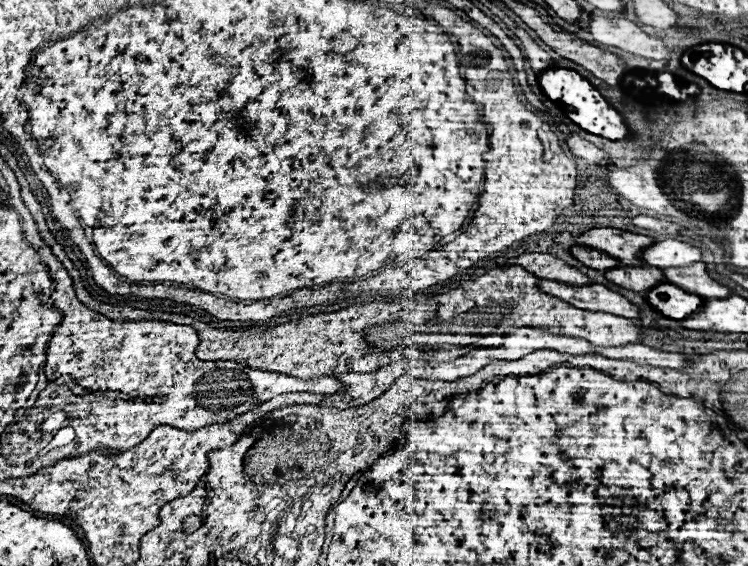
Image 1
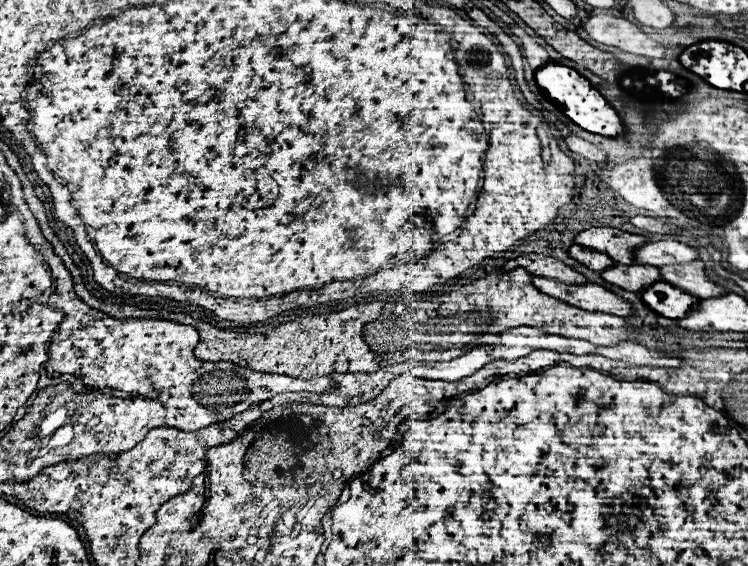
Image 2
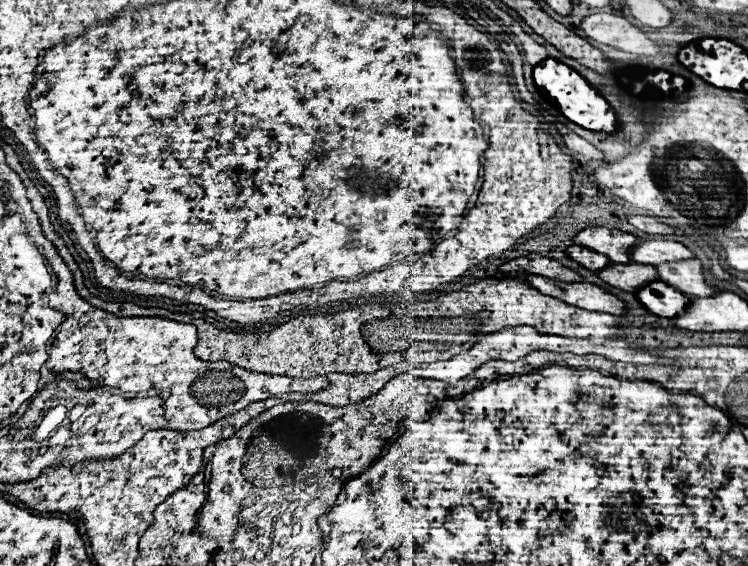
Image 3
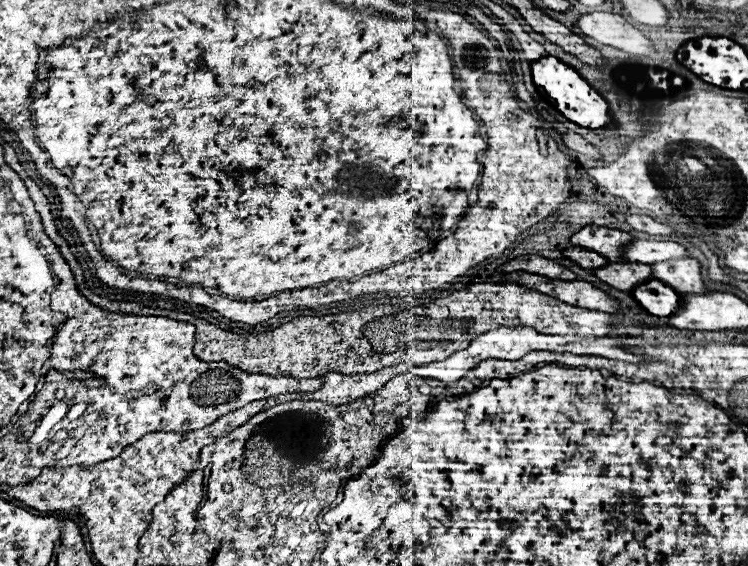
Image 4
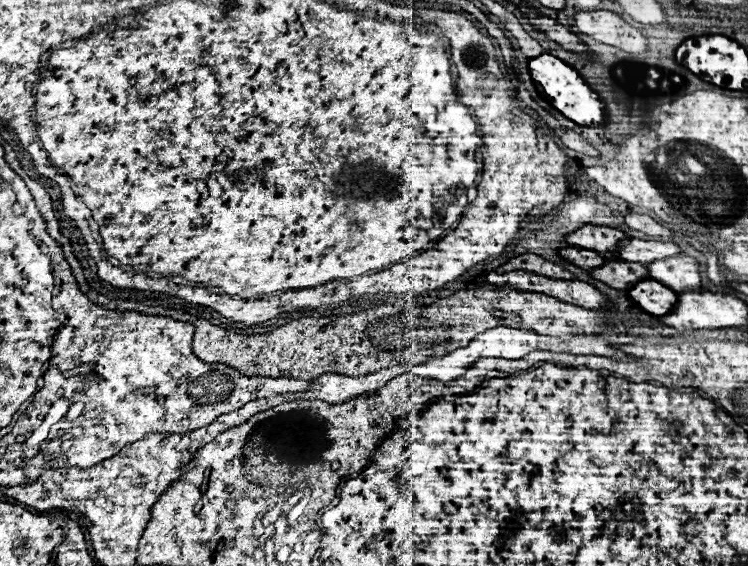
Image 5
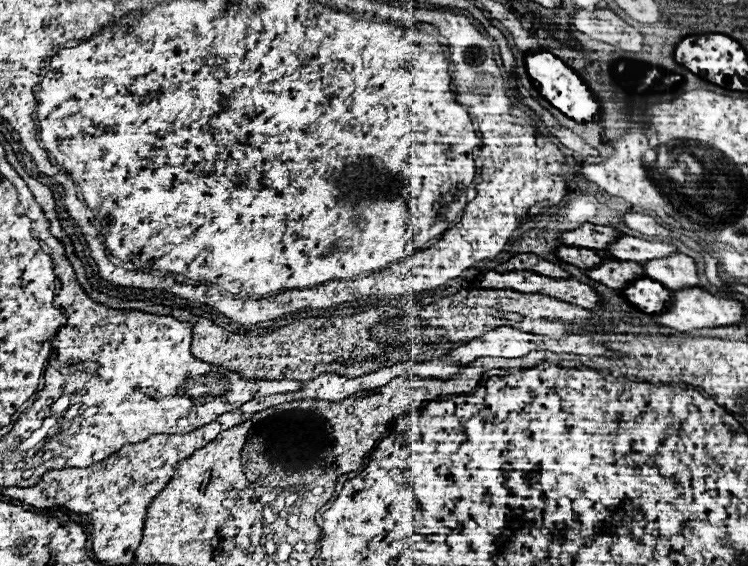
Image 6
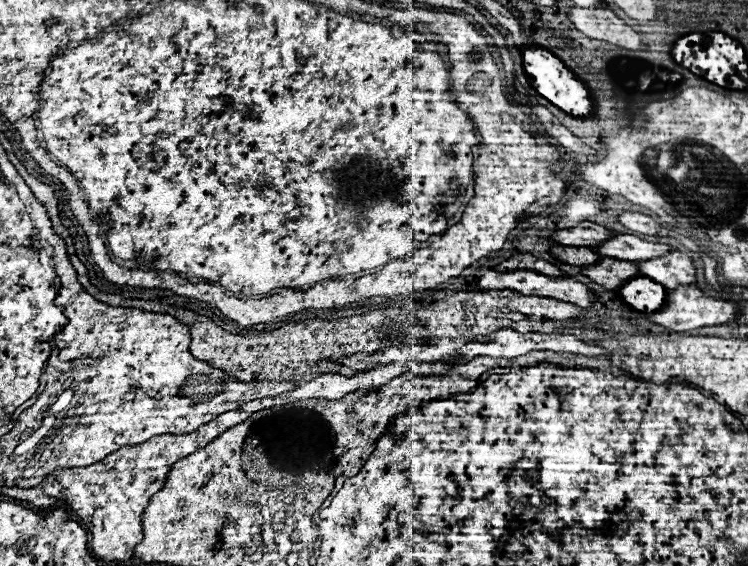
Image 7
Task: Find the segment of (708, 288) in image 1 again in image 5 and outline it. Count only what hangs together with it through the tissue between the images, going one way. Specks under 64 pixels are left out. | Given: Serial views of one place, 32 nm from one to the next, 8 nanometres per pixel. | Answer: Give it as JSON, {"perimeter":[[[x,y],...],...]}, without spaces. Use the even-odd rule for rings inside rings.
{"perimeter":[[[678,256],[670,260],[660,260],[658,264],[648,264],[650,278],[666,284],[676,292],[694,292],[702,290],[698,262],[690,256]]]}

